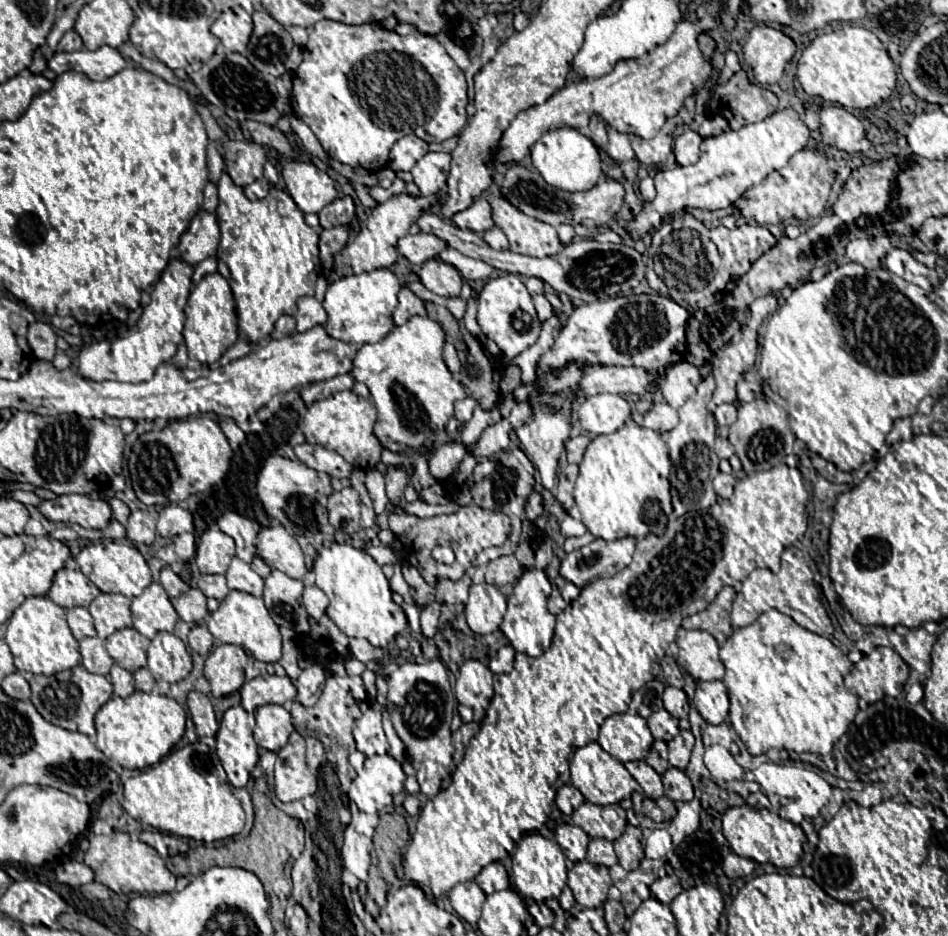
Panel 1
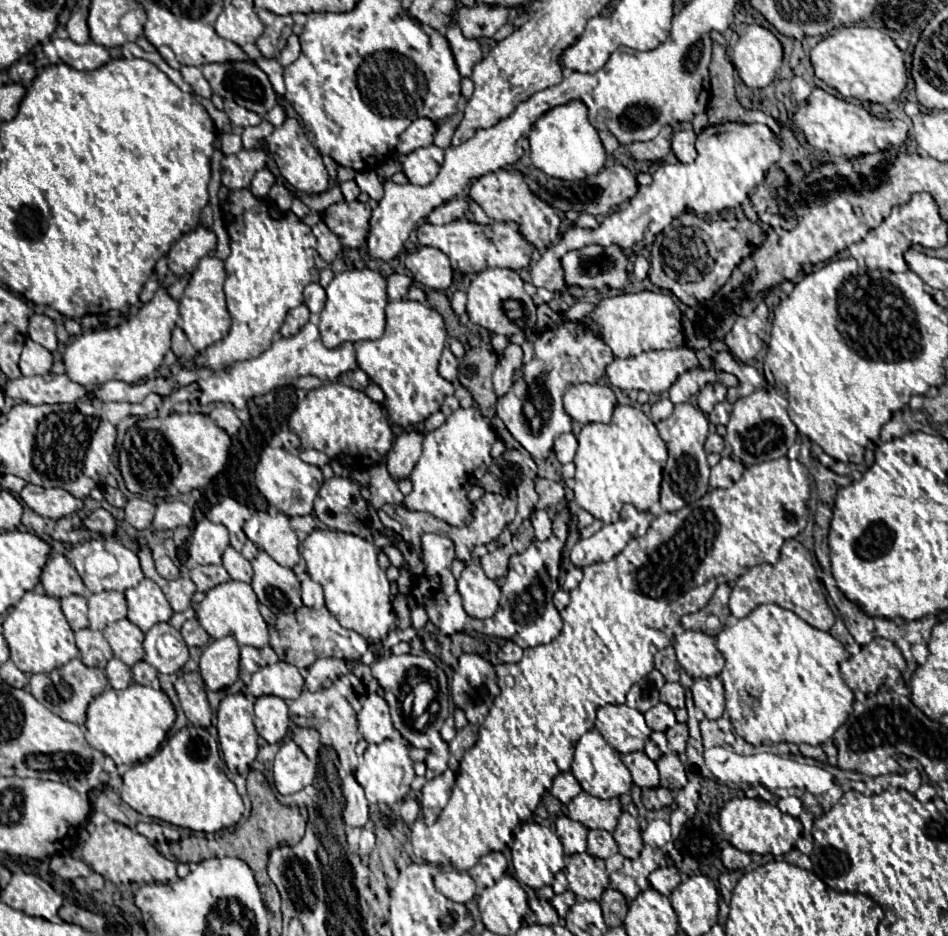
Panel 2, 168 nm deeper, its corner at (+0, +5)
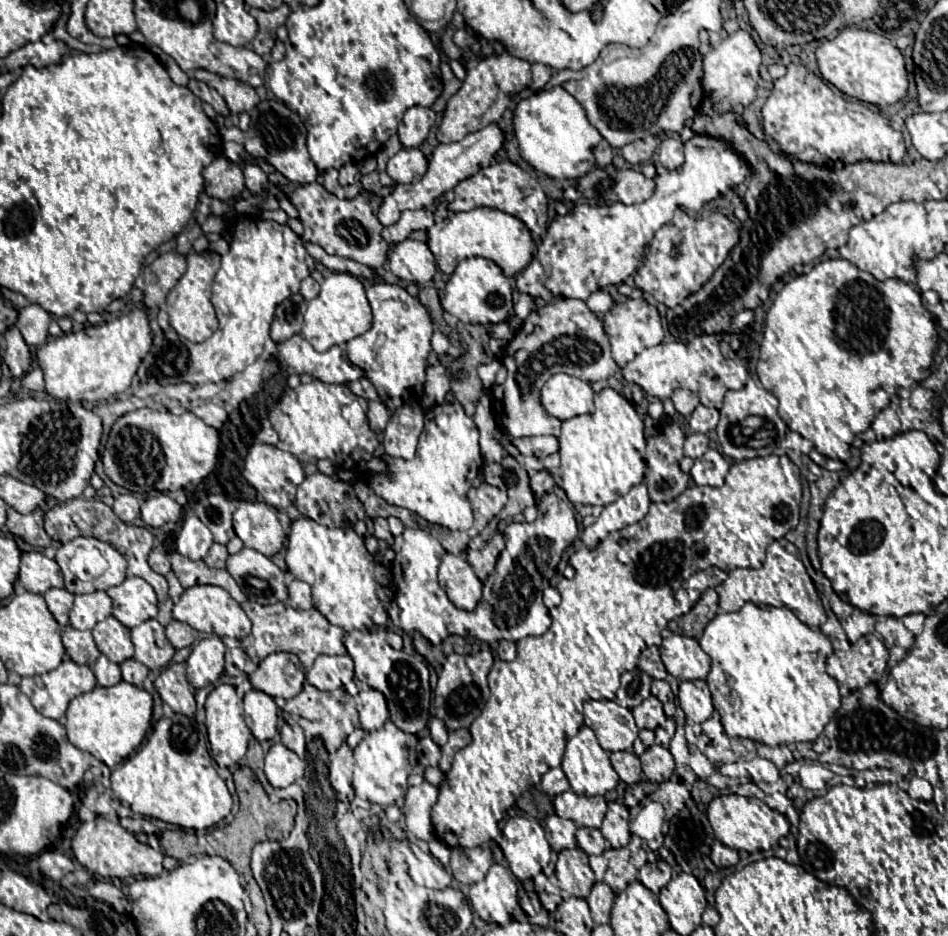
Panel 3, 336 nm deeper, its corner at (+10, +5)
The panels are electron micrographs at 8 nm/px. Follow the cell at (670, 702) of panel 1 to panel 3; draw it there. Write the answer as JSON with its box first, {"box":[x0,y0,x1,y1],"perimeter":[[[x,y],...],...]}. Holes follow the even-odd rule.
{"box":[652,680,674,702],"perimeter":[[[652,680],[652,694],[660,702],[672,702],[674,700],[674,694],[672,694],[668,682],[664,682],[664,680]]]}

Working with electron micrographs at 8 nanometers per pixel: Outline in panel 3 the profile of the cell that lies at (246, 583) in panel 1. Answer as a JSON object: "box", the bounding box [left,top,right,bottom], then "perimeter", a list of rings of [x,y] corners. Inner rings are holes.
{"box":[204,544,228,568],"perimeter":[[[212,544],[210,552],[204,556],[204,562],[212,568],[224,568],[224,562],[228,558],[228,552],[226,552],[226,546],[222,544]]]}

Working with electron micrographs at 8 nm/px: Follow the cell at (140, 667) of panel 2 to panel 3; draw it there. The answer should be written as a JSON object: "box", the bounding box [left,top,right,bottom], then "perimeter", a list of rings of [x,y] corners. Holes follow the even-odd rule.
{"box":[120,658,148,688],"perimeter":[[[134,658],[124,660],[124,662],[120,664],[120,670],[122,670],[122,680],[126,680],[126,682],[138,686],[138,688],[142,686],[144,678],[148,676],[148,668],[146,668],[142,662],[134,660]]]}

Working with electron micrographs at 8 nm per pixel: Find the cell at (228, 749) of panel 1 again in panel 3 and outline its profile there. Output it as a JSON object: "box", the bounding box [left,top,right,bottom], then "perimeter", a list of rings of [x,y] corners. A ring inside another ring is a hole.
{"box":[205,679,252,768],"perimeter":[[[245,679],[240,686],[220,684],[206,698],[205,726],[208,728],[210,752],[212,752],[212,758],[216,760],[216,764],[220,768],[230,768],[232,764],[236,764],[246,754],[246,748],[248,748],[248,742],[250,742],[252,734],[250,734],[250,728],[244,722],[243,697],[251,689],[250,681]]]}

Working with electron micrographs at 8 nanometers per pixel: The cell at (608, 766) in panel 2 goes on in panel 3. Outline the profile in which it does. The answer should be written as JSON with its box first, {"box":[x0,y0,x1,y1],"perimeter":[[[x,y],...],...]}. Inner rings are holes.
{"box":[562,726,618,796],"perimeter":[[[582,726],[580,732],[568,740],[566,752],[562,758],[562,770],[570,782],[572,792],[576,792],[578,796],[606,794],[608,790],[614,790],[618,786],[618,774],[614,772],[614,768],[610,764],[608,752],[600,748],[596,734],[588,726]]]}

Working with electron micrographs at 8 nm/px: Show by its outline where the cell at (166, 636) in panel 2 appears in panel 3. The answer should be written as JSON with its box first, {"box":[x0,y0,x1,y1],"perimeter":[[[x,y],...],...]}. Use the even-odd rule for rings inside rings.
{"box":[130,620,174,670],"perimeter":[[[146,620],[130,630],[132,644],[136,648],[134,658],[148,666],[150,670],[160,670],[170,664],[174,648],[164,634],[164,626],[156,620]]]}

